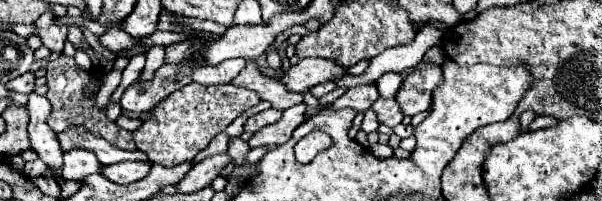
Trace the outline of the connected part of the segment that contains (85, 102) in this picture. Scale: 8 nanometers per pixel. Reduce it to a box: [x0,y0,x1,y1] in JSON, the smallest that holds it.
[46,55,136,151]

